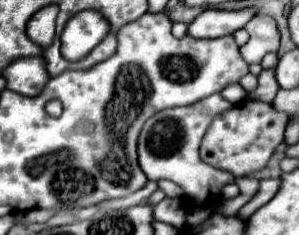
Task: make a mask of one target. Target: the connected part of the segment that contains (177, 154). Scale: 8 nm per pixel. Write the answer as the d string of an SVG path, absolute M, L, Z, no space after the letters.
M212 94L196 104L182 108L168 108L148 118L138 138L138 162L148 180L172 180L184 190L188 200L208 206L216 204L220 198L220 188L234 182L234 176L230 172L222 172L218 168L204 164L198 158L200 156L198 148L212 118L230 108L232 106L220 94Z

